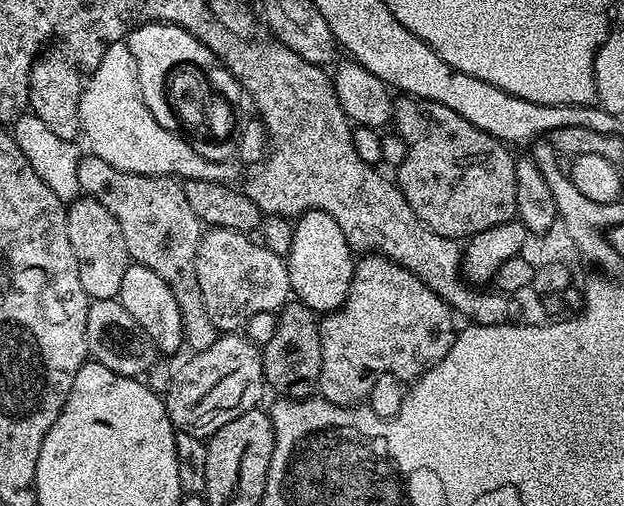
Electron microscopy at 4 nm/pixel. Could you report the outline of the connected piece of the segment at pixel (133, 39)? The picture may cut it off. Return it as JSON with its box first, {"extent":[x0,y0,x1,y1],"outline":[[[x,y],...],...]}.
{"extent":[126,23,196,131],"outline":[[[146,23],[144,26],[135,27],[128,34],[126,44],[132,57],[136,58],[141,95],[149,111],[164,129],[178,131],[180,122],[168,102],[167,83],[177,66],[189,62],[191,48],[196,45],[195,40],[190,32],[174,23]]]}

